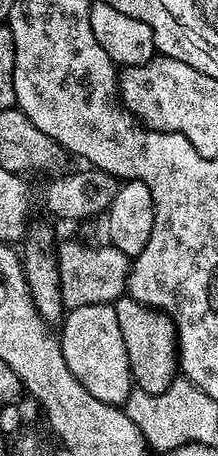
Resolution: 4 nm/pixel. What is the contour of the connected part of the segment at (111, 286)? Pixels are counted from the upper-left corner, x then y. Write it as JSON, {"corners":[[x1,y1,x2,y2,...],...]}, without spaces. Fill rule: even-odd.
{"corners":[[61,240,58,245,57,267,60,272,61,303,65,310,94,303,111,305,125,296,130,259,110,243,87,249,76,241]]}

